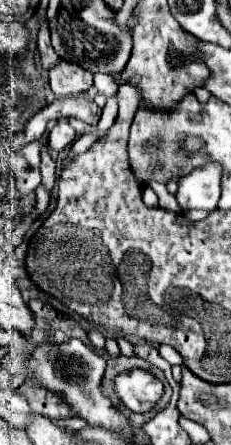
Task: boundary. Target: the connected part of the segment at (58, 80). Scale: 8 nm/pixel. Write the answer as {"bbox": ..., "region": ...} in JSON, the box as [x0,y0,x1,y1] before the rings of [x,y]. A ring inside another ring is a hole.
{"bbox":[49,61,93,97],"region":[[[59,61],[49,69],[49,85],[57,97],[79,95],[93,85],[93,75],[75,63]]]}

